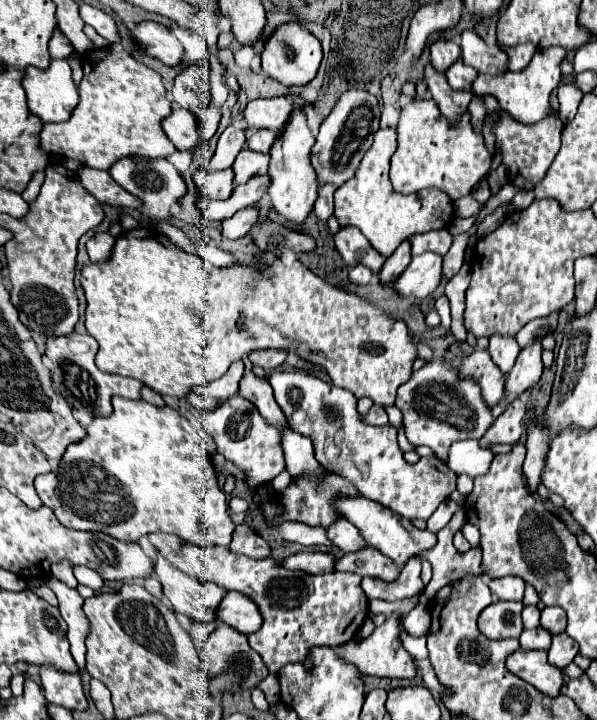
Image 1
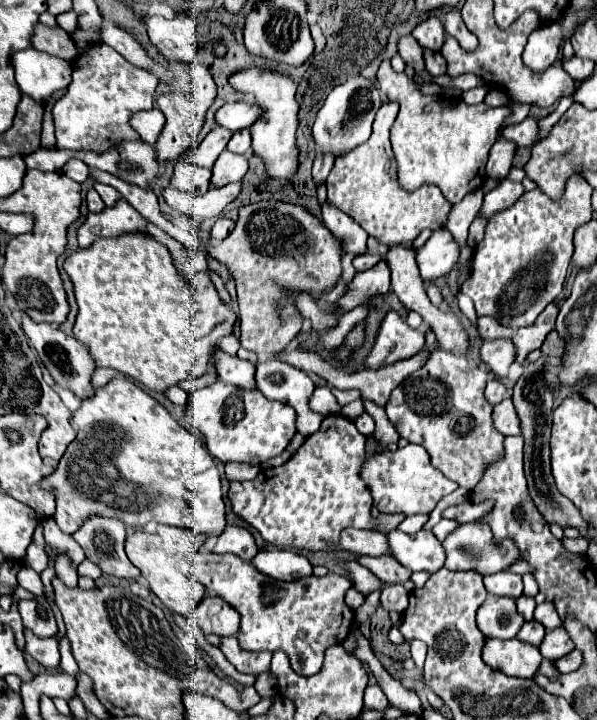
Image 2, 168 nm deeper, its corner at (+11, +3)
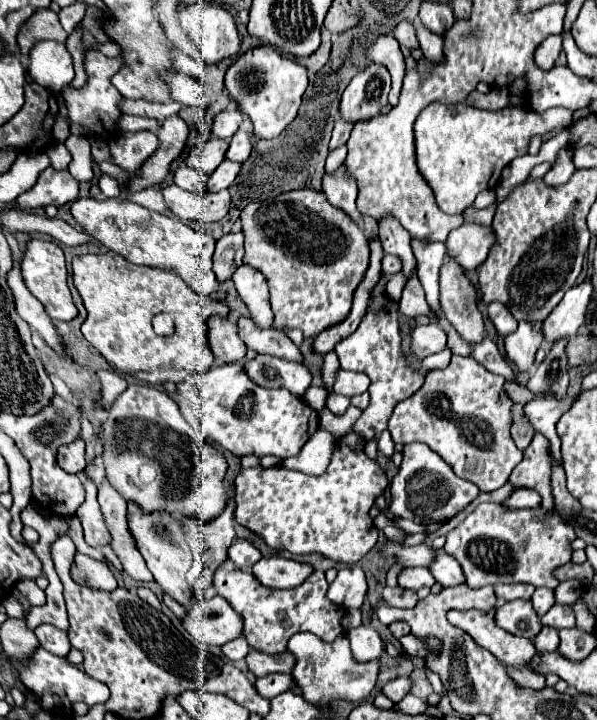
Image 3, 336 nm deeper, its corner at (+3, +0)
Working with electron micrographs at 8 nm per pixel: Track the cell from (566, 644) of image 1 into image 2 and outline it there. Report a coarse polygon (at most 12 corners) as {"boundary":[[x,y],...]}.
{"boundary":[[567,630],[545,634],[539,650],[557,660],[573,650]]}

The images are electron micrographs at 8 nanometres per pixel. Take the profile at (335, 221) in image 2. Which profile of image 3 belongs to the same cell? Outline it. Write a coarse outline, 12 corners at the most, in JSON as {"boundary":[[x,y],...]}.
{"boundary":[[345,165],[323,175],[323,191],[331,205],[341,207],[353,221],[357,181]]}

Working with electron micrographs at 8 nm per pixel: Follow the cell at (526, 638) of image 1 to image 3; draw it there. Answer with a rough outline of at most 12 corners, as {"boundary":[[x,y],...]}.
{"boundary":[[543,627],[535,637],[539,653],[557,651],[559,635],[553,627]]}

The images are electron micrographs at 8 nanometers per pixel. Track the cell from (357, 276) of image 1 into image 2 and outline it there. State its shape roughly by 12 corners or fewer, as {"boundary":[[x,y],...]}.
{"boundary":[[363,254],[353,260],[355,270],[373,268],[381,256]]}

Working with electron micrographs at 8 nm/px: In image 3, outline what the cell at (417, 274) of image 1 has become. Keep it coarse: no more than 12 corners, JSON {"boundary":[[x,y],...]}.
{"boundary":[[463,223],[447,253],[465,269],[479,267],[493,247],[493,227]]}

